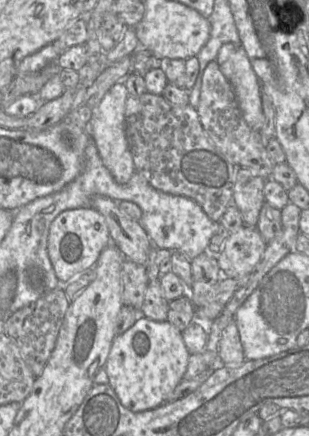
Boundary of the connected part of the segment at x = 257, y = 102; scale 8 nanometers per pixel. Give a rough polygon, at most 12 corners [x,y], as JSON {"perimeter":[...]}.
{"perimeter":[[241,44],[215,61],[234,89],[245,122],[260,132],[263,92]]}

